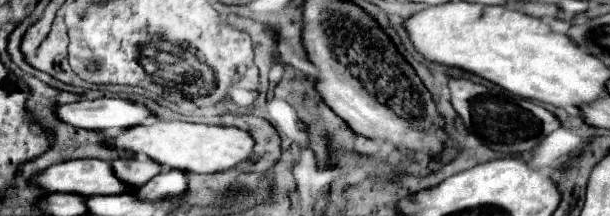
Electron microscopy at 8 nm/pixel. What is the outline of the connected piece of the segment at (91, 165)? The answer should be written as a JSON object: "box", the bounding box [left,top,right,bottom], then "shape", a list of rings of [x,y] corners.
{"box":[34,158,126,196],"shape":[[[84,158],[84,160],[68,160],[34,176],[34,182],[42,186],[46,192],[76,192],[82,196],[96,194],[122,194],[126,186],[114,178],[114,170],[110,170],[110,162]]]}

